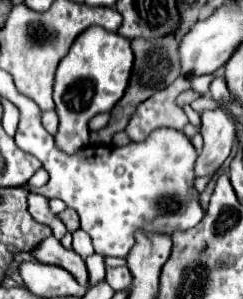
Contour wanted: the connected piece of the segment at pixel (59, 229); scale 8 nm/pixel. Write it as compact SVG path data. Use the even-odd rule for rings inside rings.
M29 194L29 214L41 222L41 224L47 224L51 230L53 230L53 236L57 240L63 238L63 234L67 232L65 224L59 220L57 214L53 214L49 210L49 198L41 196L41 194Z

